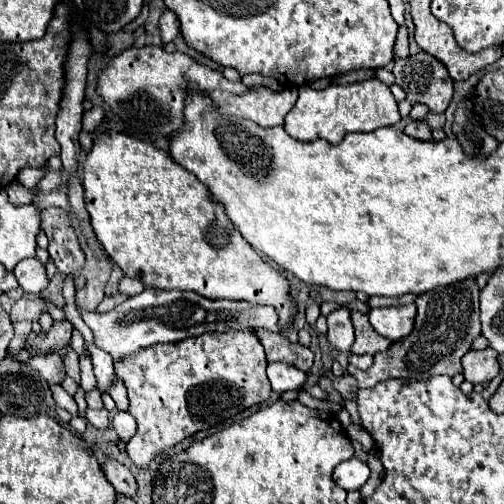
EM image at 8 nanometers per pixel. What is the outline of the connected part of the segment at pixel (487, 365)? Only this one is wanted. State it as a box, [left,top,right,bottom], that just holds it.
[463,348,499,384]

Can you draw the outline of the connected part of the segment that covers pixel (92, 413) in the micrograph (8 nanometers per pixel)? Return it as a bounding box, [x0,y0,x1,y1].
[87,408,109,430]

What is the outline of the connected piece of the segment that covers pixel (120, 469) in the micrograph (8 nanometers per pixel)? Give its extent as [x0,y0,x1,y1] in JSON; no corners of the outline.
[103,460,137,498]

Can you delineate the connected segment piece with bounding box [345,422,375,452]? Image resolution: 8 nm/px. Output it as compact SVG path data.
M353 422L353 424L349 424L349 426L345 428L345 432L347 432L347 436L349 436L351 440L357 440L357 442L367 450L367 452L371 452L371 448L375 446L375 444L373 444L373 440L371 440L371 436L369 436L361 426L357 426L355 422Z

